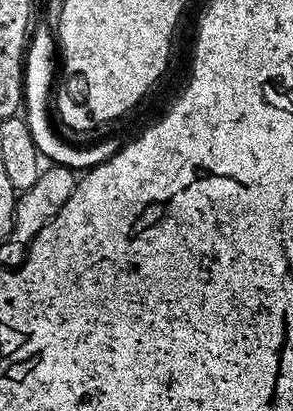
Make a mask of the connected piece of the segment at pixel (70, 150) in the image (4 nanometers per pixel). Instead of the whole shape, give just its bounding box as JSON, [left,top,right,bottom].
[25,28,121,171]

